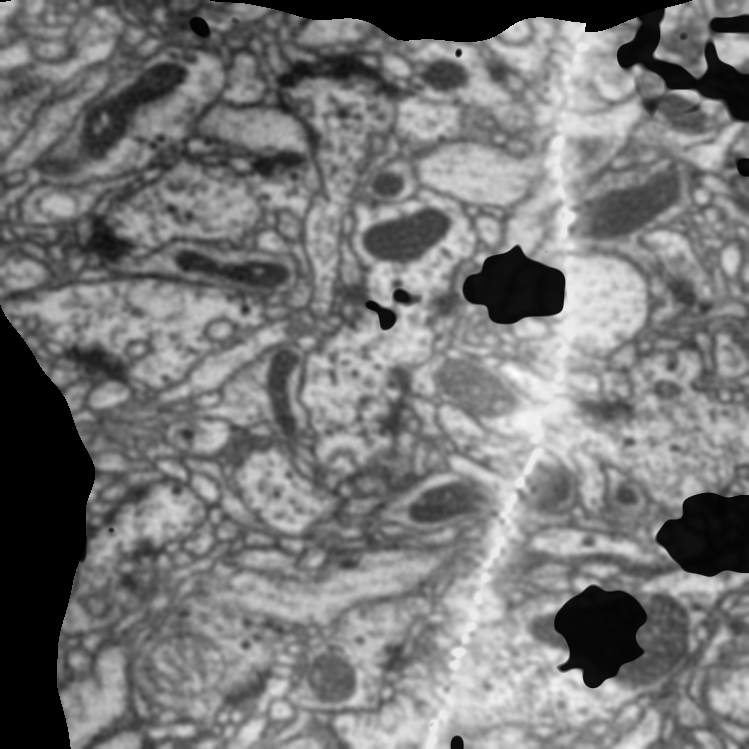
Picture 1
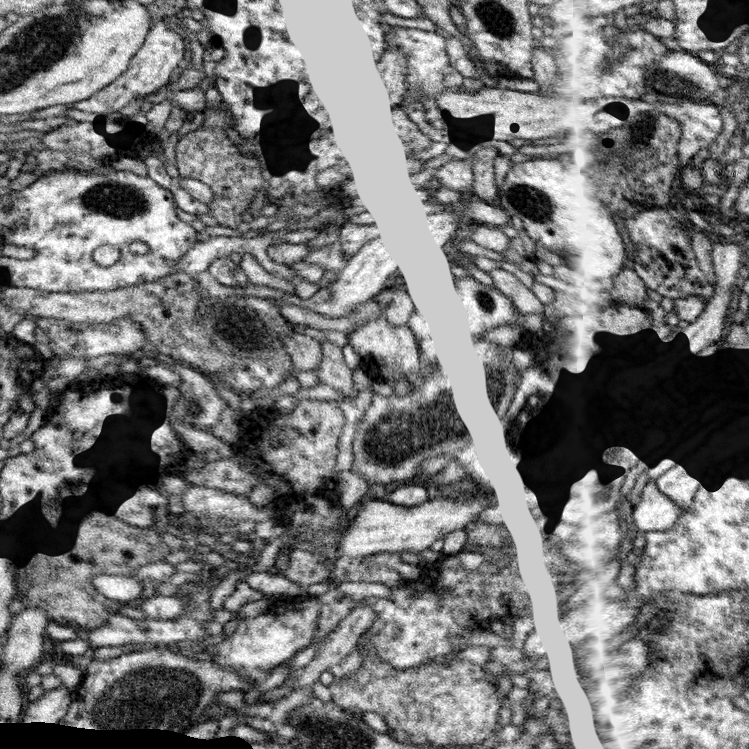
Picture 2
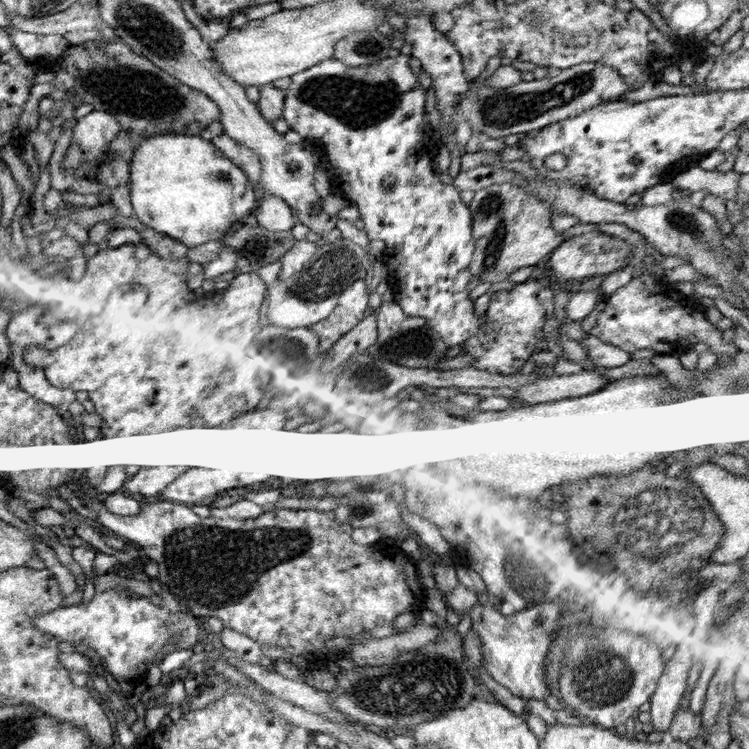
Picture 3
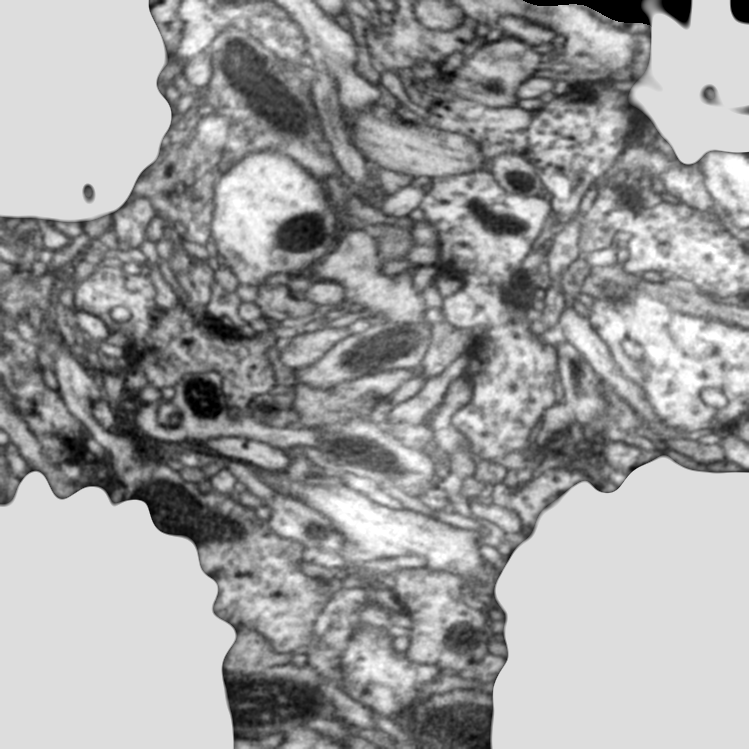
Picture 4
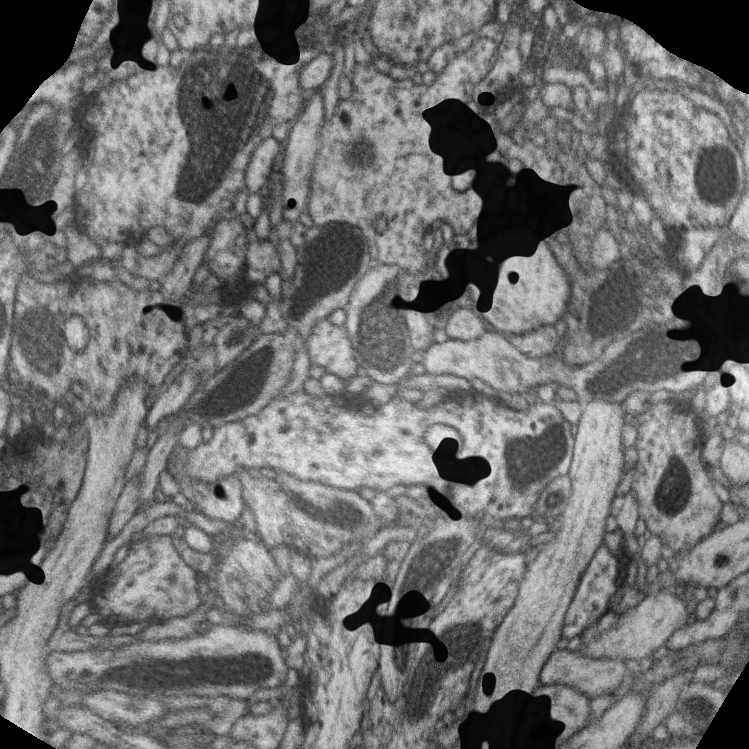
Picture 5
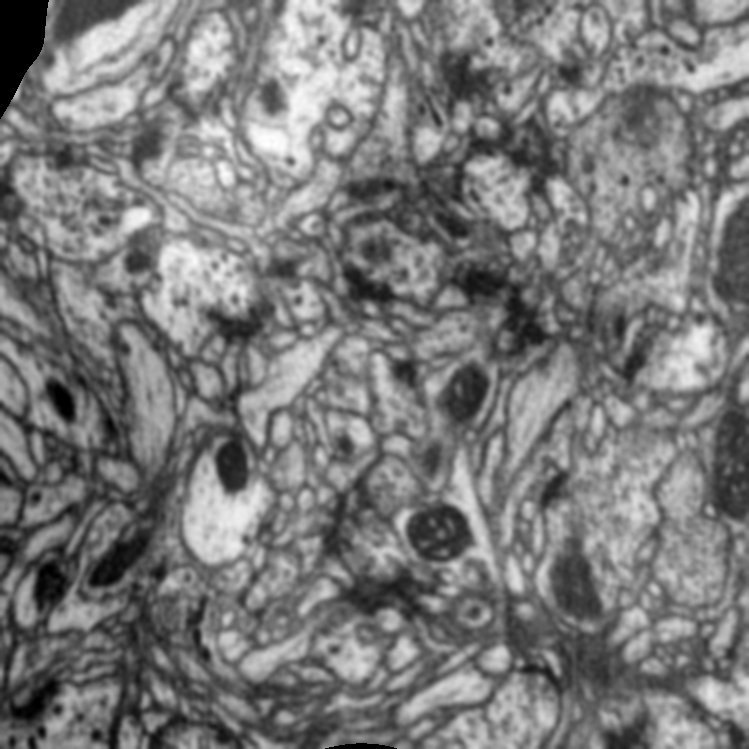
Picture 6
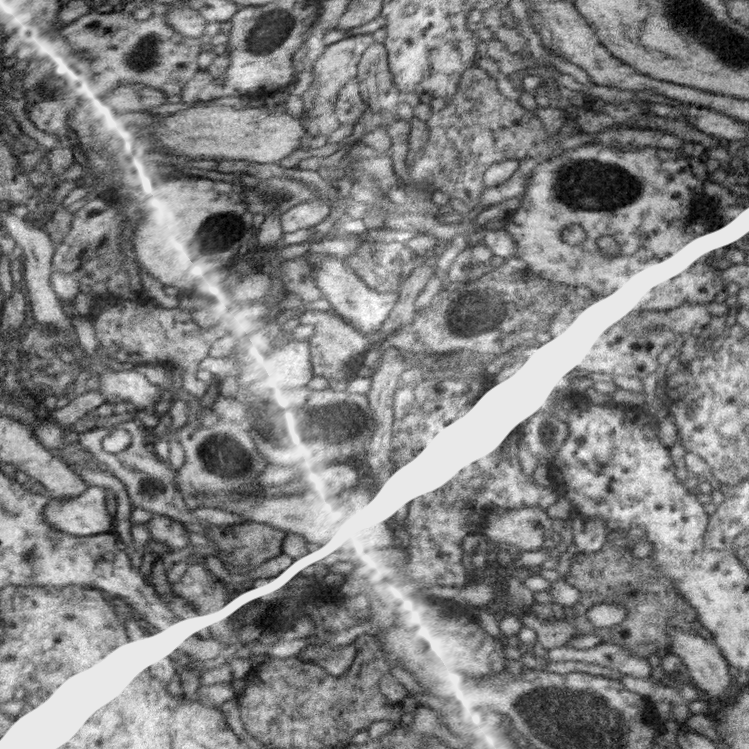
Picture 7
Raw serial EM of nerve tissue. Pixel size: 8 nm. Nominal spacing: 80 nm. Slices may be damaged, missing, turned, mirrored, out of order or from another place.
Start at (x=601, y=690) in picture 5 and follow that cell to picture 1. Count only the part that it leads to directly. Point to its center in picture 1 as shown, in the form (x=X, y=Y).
(x=245, y=86)

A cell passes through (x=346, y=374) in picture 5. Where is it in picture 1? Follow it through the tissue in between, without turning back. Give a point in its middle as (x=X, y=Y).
(x=498, y=453)

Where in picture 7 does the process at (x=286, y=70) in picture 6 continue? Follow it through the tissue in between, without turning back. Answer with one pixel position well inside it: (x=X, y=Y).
(x=654, y=206)

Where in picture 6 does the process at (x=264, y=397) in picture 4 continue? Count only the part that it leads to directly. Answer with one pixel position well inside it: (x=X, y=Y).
(x=343, y=473)

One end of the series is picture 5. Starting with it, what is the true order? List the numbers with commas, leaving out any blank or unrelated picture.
5, 3, 1, 4, 6, 2, 7

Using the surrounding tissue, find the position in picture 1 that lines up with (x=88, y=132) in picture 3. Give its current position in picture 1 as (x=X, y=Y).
(x=668, y=242)

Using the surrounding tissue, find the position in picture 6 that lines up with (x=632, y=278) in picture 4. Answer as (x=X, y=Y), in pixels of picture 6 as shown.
(x=239, y=134)

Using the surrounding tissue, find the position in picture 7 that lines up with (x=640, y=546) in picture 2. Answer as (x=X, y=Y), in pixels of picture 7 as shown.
(x=115, y=546)

